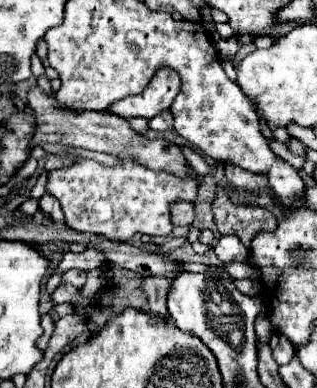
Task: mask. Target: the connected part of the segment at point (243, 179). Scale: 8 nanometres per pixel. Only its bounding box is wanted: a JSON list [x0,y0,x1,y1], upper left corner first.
[225,165,267,191]

